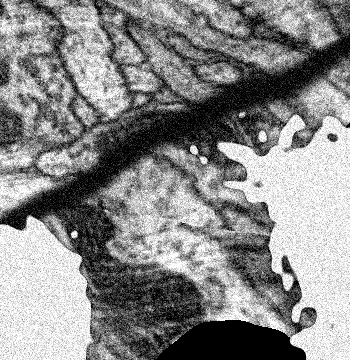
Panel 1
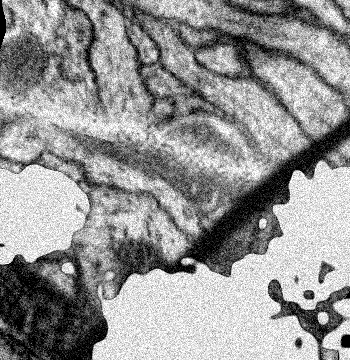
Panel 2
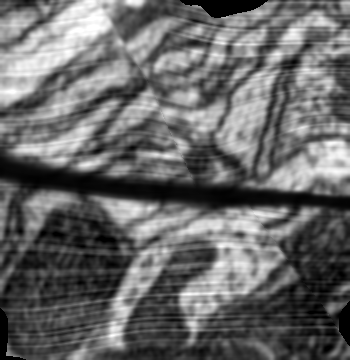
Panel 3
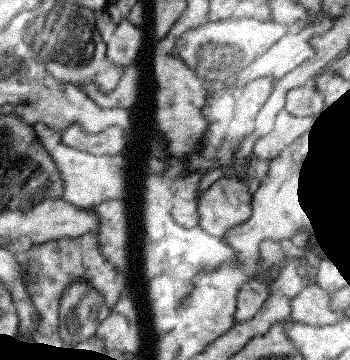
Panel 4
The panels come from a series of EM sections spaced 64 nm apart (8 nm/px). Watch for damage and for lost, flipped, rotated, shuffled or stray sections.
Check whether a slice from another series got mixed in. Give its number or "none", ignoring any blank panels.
4

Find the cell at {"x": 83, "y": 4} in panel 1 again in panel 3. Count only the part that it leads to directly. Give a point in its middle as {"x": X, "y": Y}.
{"x": 240, "y": 135}

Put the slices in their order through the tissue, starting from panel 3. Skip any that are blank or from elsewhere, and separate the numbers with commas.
3, 2, 1

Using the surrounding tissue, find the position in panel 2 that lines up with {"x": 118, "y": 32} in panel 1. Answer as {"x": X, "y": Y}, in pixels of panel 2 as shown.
{"x": 138, "y": 32}

